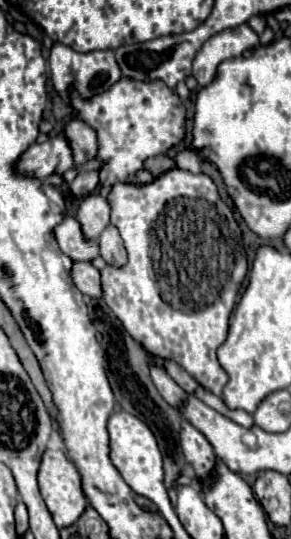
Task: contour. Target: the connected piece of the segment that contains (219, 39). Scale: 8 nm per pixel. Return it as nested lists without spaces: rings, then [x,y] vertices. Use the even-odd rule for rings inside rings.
[[[248,24],[212,36],[194,60],[194,78],[198,80],[200,86],[208,86],[214,80],[216,68],[222,60],[236,58],[258,44],[260,44],[258,34]]]

